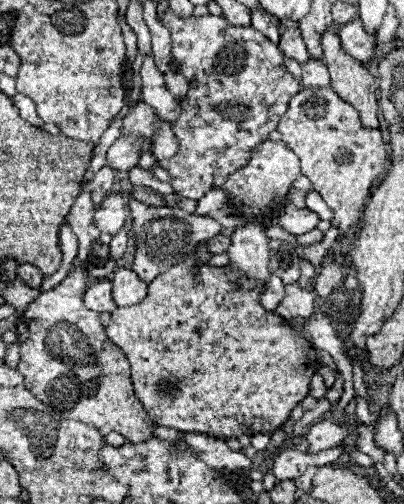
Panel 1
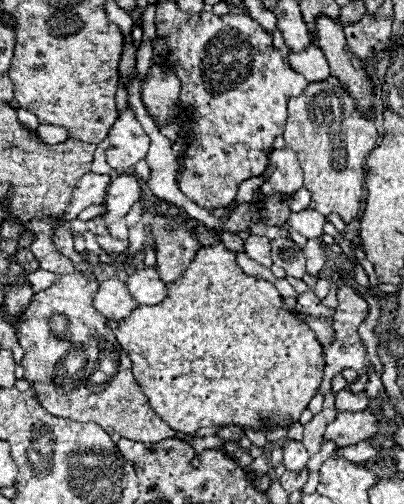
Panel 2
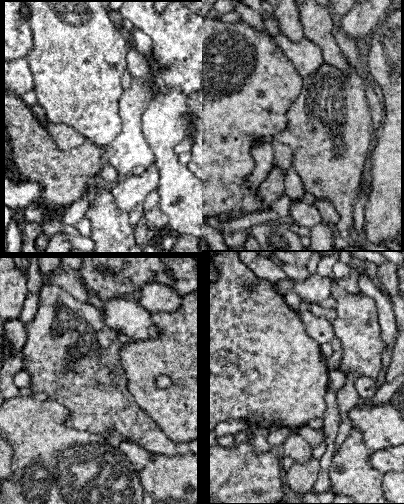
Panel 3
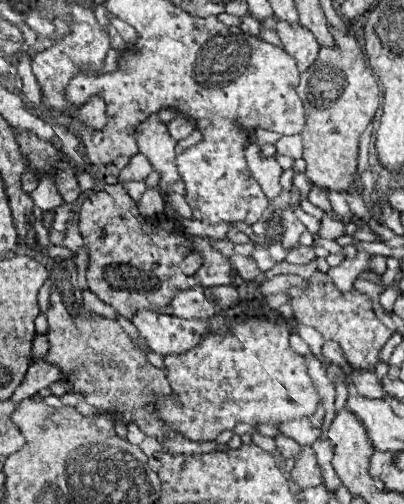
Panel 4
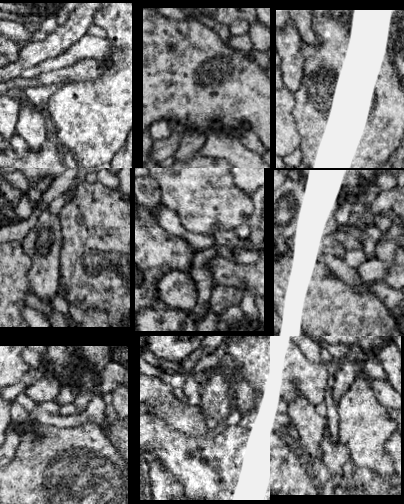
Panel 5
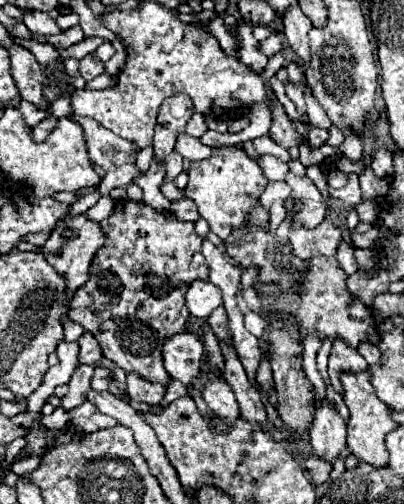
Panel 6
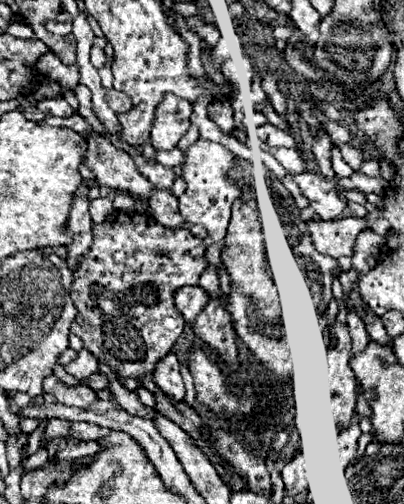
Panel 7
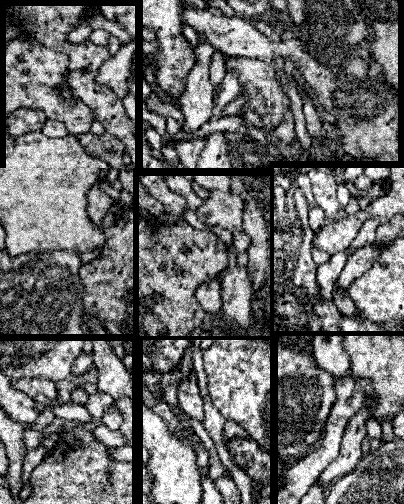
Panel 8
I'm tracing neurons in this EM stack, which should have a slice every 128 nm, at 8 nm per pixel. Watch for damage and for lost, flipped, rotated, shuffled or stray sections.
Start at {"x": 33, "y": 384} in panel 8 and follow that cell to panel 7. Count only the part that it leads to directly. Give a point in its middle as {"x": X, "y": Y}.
{"x": 82, "y": 396}

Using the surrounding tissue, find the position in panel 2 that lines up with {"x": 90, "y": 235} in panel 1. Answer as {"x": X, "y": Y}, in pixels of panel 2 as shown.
{"x": 91, "y": 231}

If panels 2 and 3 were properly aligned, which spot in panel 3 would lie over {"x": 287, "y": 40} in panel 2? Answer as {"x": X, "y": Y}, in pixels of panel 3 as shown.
{"x": 285, "y": 39}

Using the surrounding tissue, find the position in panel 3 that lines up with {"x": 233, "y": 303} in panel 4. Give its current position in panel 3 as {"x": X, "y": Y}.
{"x": 245, "y": 307}

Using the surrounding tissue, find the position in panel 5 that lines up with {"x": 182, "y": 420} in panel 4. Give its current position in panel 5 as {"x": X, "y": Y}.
{"x": 171, "y": 407}

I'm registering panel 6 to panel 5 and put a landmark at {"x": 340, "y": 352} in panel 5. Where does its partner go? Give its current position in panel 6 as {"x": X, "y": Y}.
{"x": 336, "y": 360}

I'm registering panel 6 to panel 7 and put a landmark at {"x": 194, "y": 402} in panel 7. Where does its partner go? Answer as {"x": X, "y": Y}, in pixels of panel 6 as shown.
{"x": 204, "y": 396}

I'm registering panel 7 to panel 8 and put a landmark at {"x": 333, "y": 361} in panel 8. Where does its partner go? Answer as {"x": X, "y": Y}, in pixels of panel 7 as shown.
{"x": 341, "y": 357}

